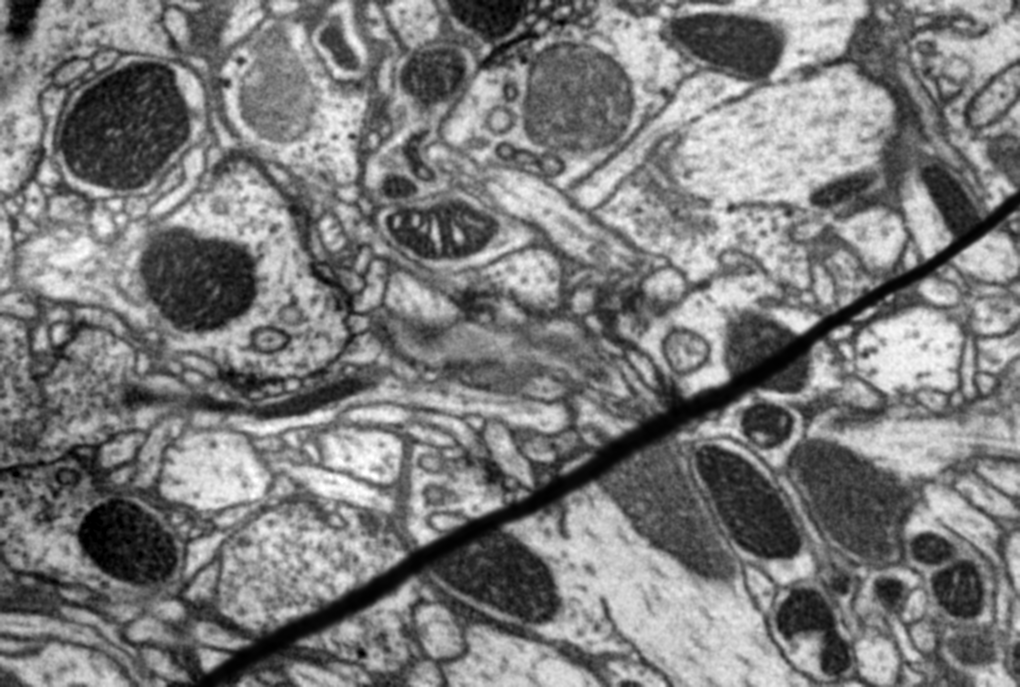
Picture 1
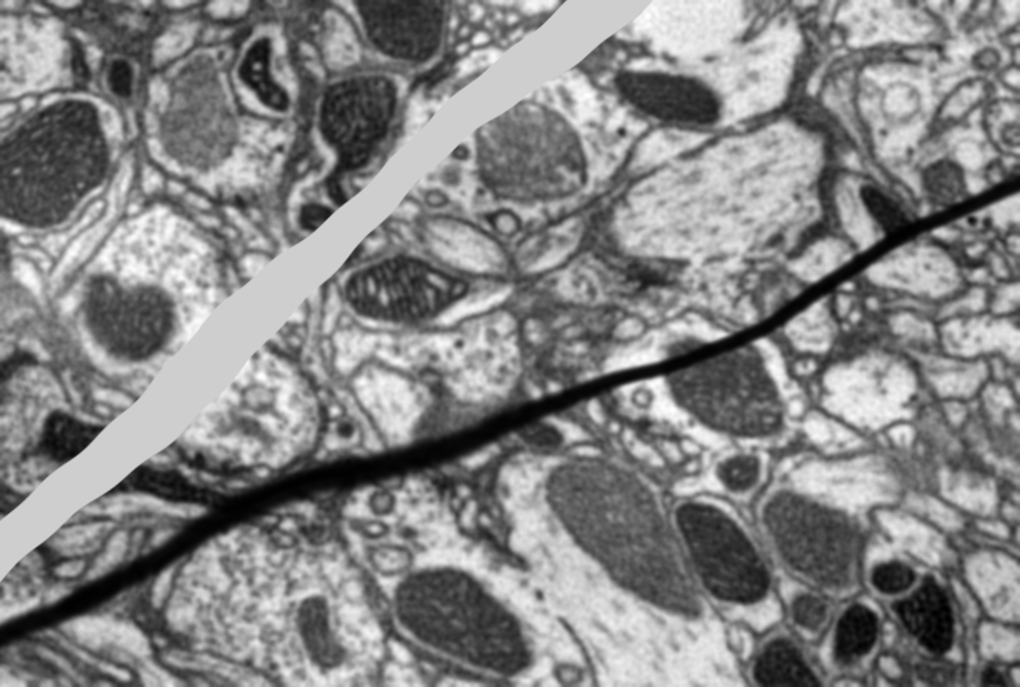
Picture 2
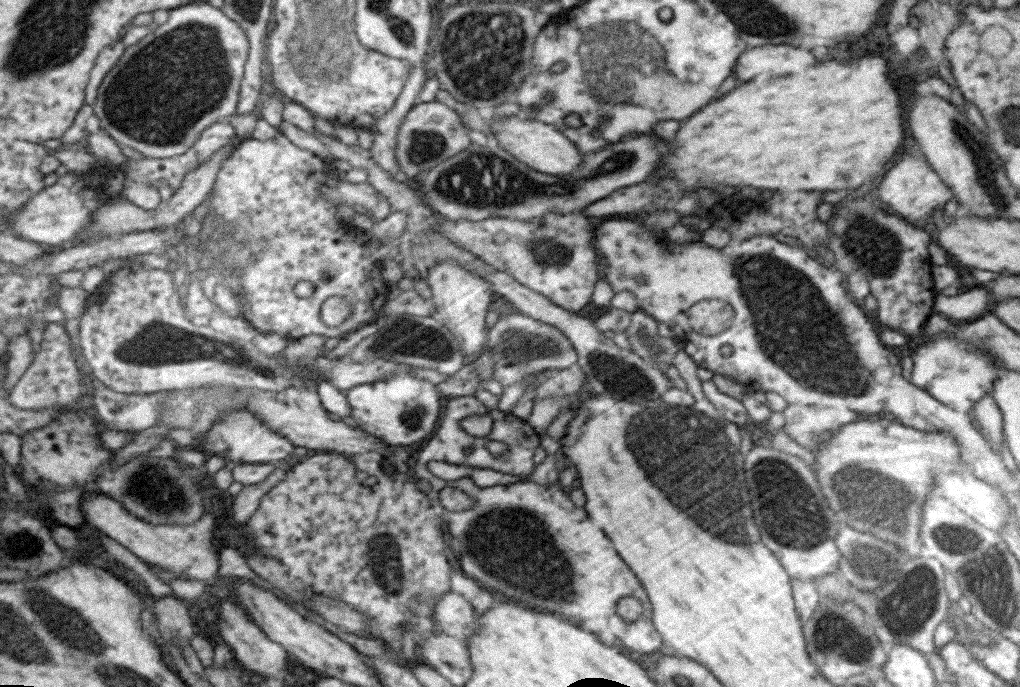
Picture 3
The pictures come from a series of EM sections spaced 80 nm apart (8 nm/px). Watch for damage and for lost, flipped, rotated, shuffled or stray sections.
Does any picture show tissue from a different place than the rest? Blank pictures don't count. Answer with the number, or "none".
none

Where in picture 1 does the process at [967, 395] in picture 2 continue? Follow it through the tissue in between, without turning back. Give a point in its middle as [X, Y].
[994, 353]

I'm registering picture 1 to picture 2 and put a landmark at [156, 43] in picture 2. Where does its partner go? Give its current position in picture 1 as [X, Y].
[235, 4]

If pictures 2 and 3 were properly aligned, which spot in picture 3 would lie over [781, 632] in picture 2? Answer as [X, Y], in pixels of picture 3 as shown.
[844, 587]

